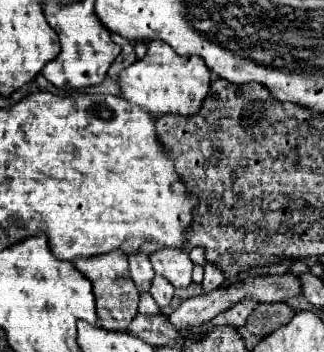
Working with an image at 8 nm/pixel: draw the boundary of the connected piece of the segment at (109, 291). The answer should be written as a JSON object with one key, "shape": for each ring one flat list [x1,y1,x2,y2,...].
{"shape":[[113,250,109,254,103,256,93,256,93,258,77,258,73,262,73,266,83,272,91,284,93,284,93,294,95,294,95,302,97,302,97,324,105,330,113,330,113,332,127,332,129,322,135,318,137,314,137,304,139,304,139,290,135,288,133,280,129,278,129,264,127,264,127,256,119,250]]}

